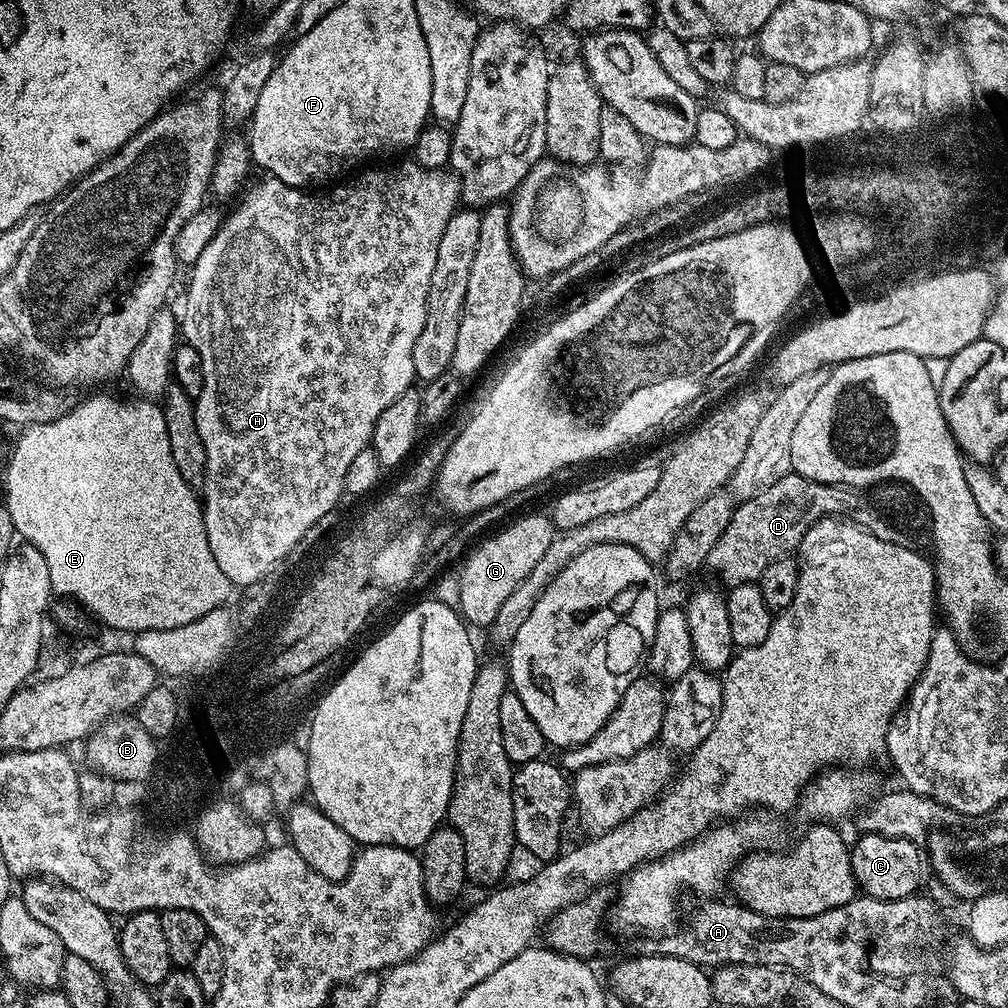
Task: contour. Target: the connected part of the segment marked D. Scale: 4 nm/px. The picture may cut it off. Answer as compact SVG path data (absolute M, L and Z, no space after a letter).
M791 471L787 476L778 478L774 486L766 486L762 494L741 500L733 507L730 526L722 530L722 538L718 538L718 542L714 542L714 550L710 550L707 571L720 576L721 582L729 589L739 584L755 584L770 562L795 553L806 530L825 518L847 518L882 538L882 542L900 544L906 538L896 536L897 532L878 522L863 495L838 484L819 484Z

